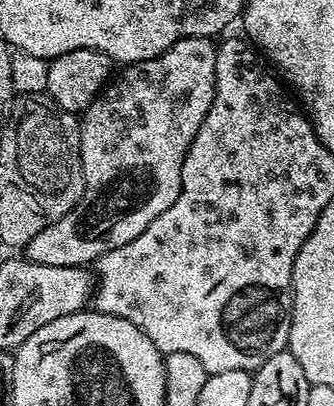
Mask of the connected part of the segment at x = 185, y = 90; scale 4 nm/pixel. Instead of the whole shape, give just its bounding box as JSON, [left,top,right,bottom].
[24,38,216,266]

